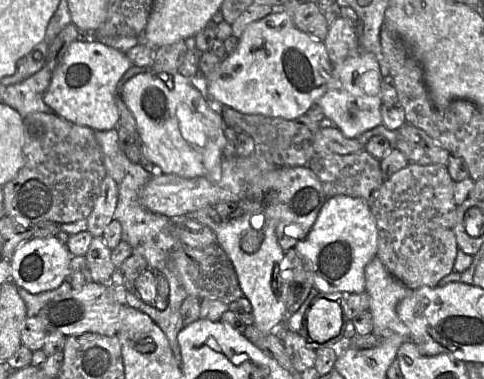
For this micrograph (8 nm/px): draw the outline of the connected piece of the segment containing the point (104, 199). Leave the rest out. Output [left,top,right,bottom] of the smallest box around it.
[87,176,118,237]

